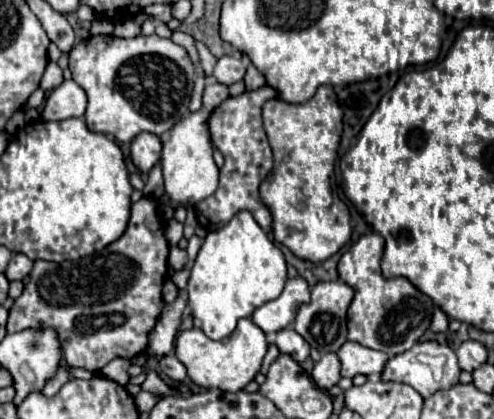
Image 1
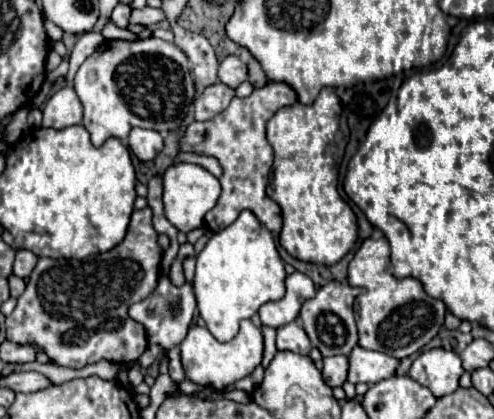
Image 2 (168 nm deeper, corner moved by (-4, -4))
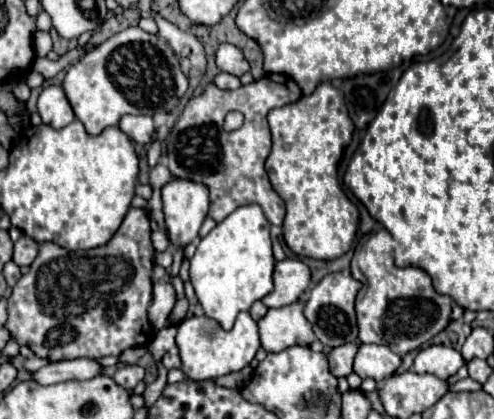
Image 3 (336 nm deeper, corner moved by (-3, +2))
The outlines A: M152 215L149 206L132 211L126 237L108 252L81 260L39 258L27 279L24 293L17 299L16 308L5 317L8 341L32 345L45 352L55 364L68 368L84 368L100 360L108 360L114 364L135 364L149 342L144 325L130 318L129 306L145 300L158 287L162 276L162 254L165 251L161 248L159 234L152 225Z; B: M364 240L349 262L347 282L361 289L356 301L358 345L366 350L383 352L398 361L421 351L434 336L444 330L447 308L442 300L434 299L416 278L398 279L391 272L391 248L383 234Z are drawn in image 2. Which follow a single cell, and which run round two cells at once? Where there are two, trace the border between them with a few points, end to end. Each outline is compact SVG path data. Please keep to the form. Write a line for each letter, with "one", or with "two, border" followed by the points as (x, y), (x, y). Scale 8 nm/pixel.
A: one
B: one

